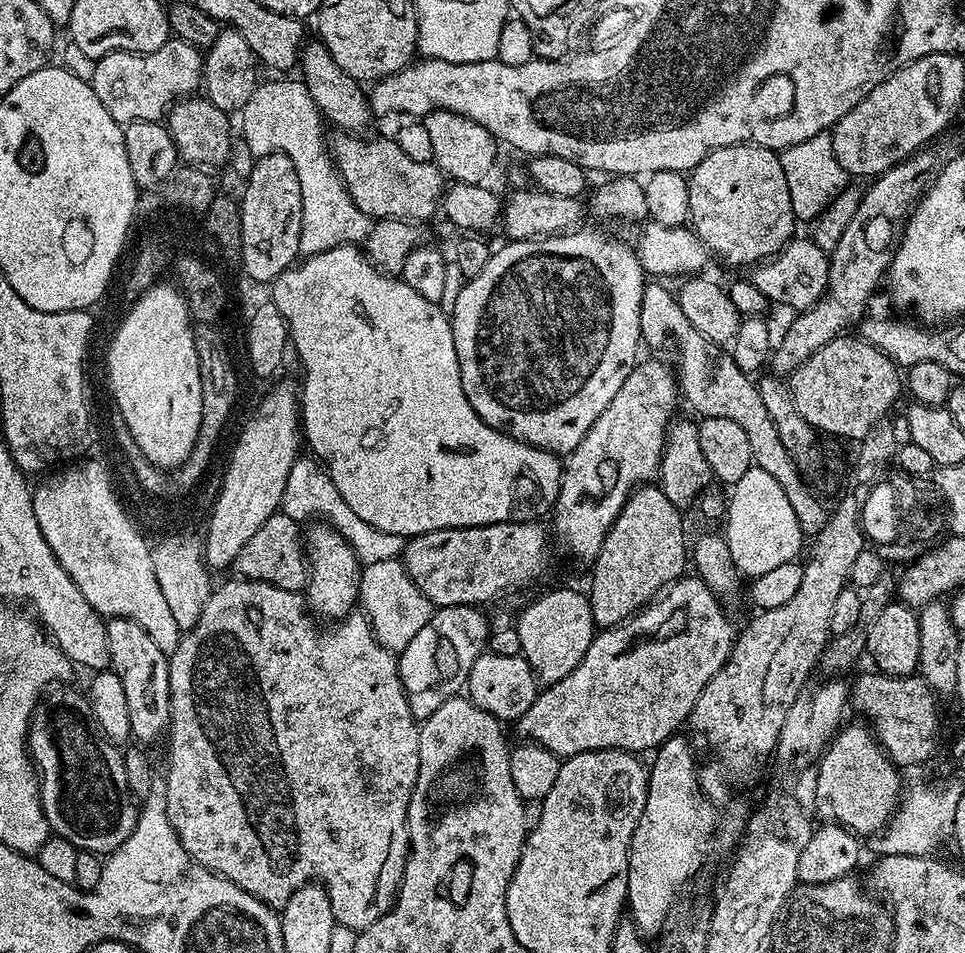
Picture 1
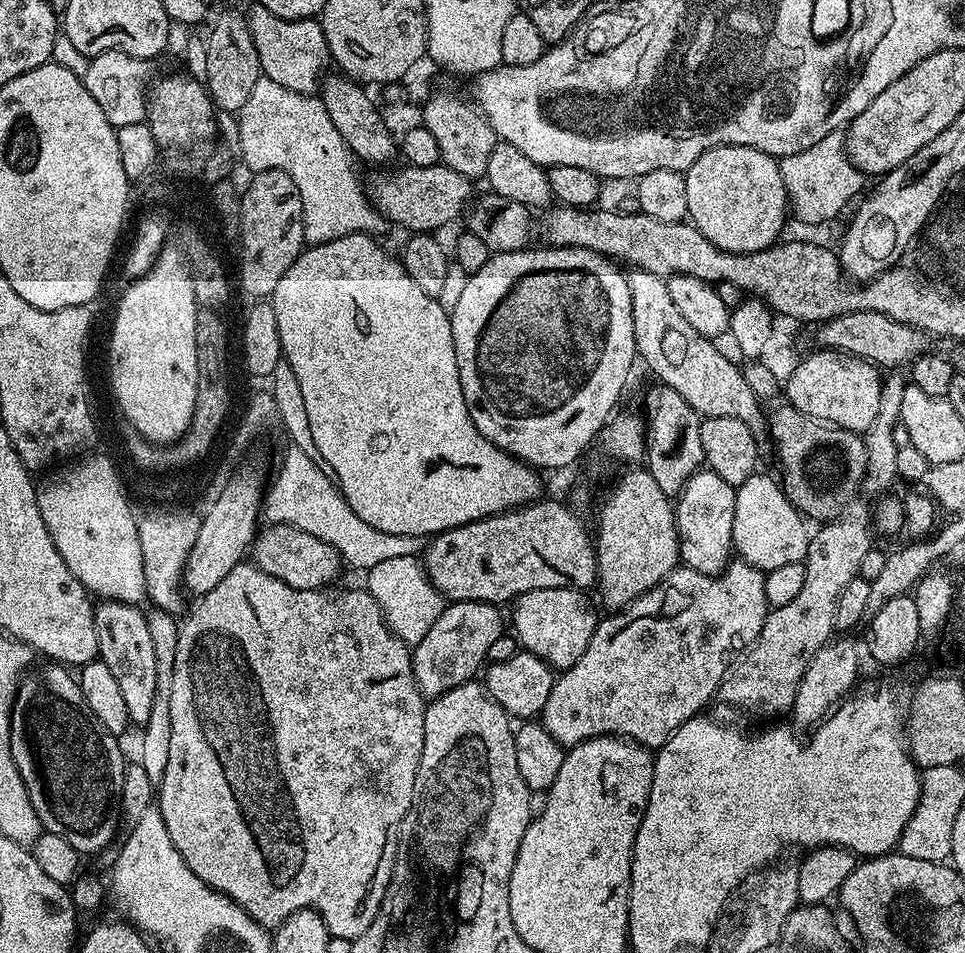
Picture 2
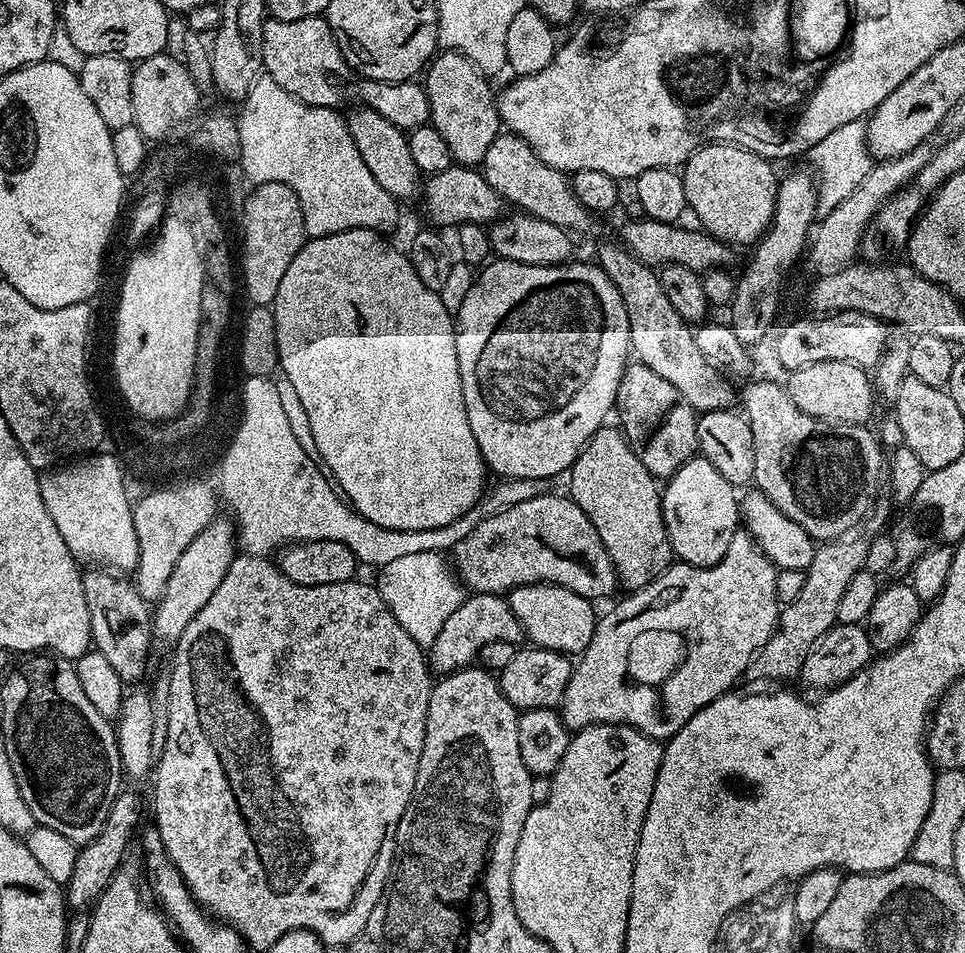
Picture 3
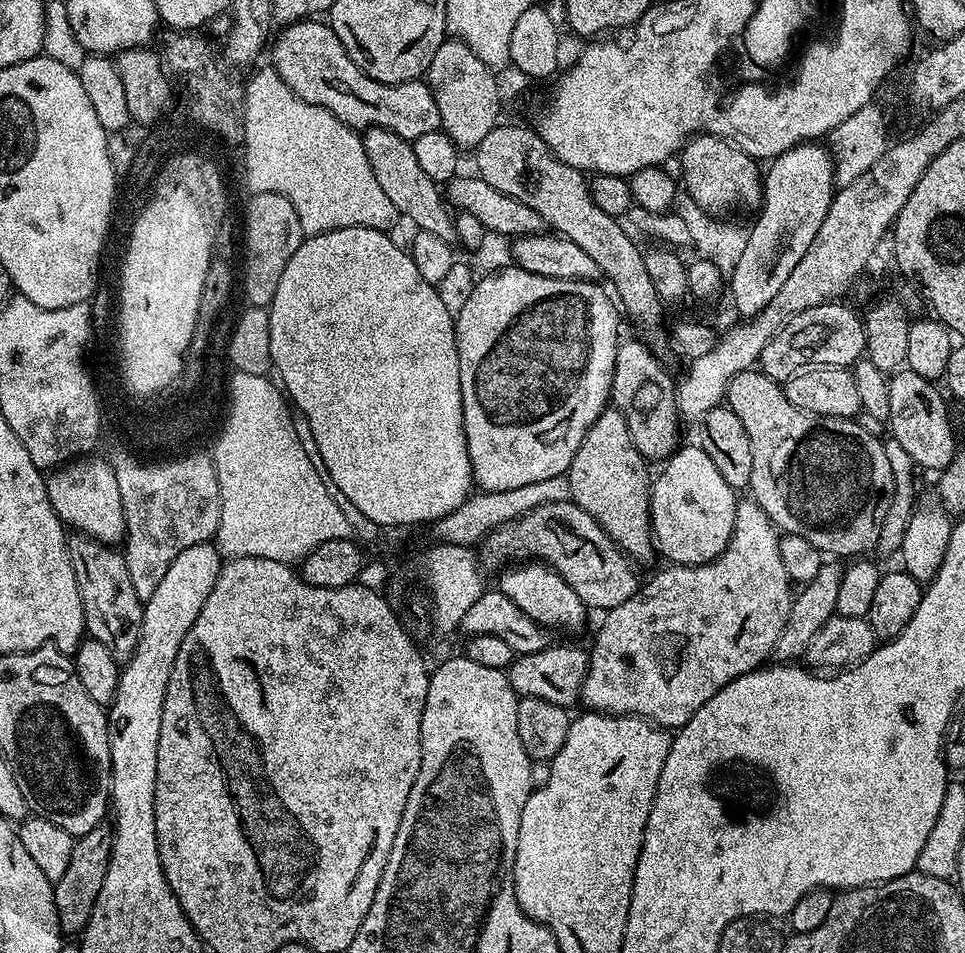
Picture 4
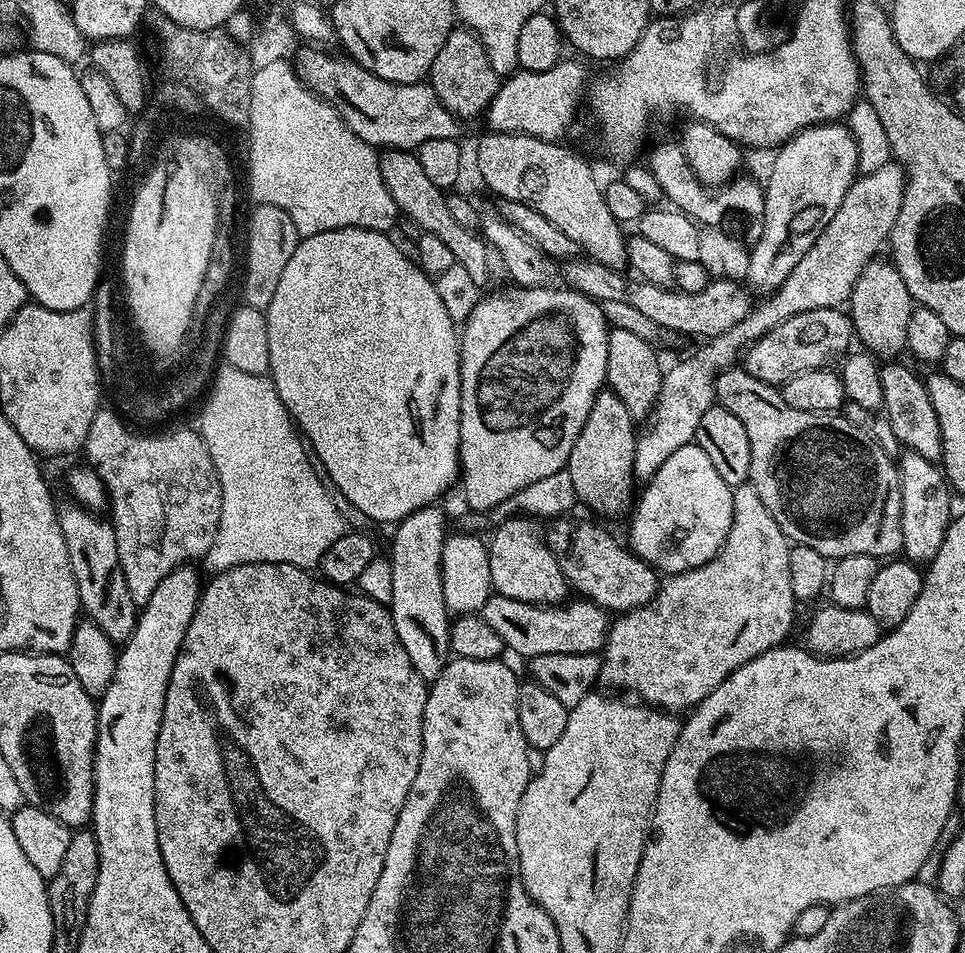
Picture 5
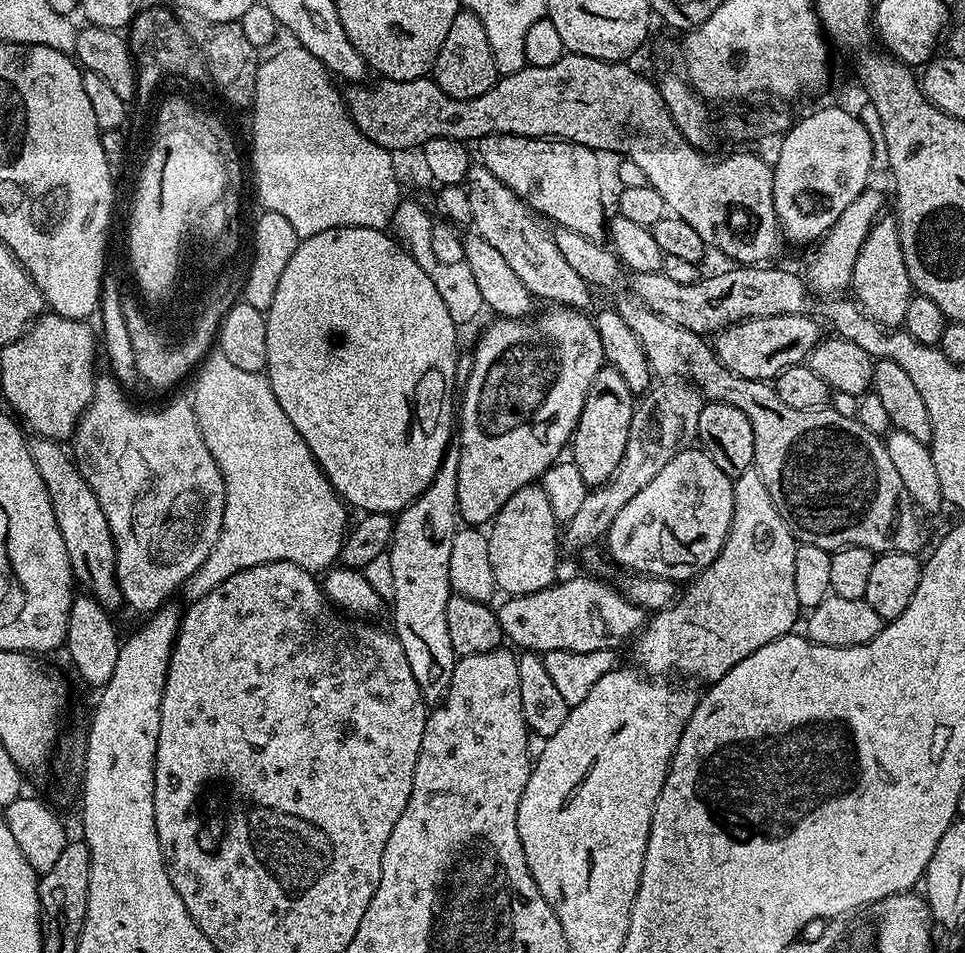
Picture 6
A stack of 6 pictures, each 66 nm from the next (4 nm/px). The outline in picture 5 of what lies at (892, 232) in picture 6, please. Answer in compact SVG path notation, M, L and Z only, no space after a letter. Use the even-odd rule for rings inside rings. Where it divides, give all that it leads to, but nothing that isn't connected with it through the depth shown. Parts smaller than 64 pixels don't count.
M873 258L865 266L858 282L852 291L850 315L852 330L857 341L860 340L872 356L896 358L901 351L907 349L906 330L910 327L910 318L914 301L910 290L906 290L906 282L902 282L902 274L898 274L895 264L887 259Z

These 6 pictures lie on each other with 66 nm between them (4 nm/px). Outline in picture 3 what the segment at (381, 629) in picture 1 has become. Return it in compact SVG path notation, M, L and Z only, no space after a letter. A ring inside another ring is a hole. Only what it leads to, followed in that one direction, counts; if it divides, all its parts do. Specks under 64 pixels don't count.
M438 552L409 554L394 562L386 562L386 566L378 570L377 576L380 577L375 577L374 583L382 594L382 602L386 602L386 606L390 606L390 614L398 618L398 626L402 626L402 630L406 630L406 634L410 634L410 638L414 638L414 642L418 642L425 650L431 649L434 638L438 638L442 626L446 626L446 618L450 618L450 614L454 614L454 610L458 610L466 598L466 589L453 565Z

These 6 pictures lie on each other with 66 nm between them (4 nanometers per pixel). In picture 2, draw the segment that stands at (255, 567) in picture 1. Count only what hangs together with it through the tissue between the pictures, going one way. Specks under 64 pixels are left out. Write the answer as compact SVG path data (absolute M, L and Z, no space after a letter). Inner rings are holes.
M289 524L267 530L269 532L261 531L253 540L250 560L256 567L266 570L270 578L278 578L286 582L286 586L298 590L324 590L339 578L342 569L340 552L330 546L330 542L322 542L322 538L314 538L314 534L306 534L306 530L298 530Z

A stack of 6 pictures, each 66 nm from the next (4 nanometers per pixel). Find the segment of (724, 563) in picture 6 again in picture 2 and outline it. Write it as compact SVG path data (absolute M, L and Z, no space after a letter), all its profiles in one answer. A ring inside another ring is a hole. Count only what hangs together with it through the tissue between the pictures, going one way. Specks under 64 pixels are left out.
M733 559L728 567L718 576L698 574L698 570L687 566L678 566L662 583L654 586L646 594L642 594L633 604L613 611L611 614L608 614L605 620L603 617L597 623L594 634L590 638L590 646L586 650L586 654L582 654L582 658L578 658L578 662L574 662L574 666L563 669L556 676L556 681L550 692L550 698L546 698L546 706L542 713L544 728L550 730L552 737L559 744L565 746L581 744L590 738L598 738L599 736L622 736L629 740L635 740L637 744L642 744L649 750L659 750L687 720L701 715L707 709L704 707L711 702L712 696L714 700L714 697L720 691L721 682L723 682L724 677L728 675L733 667L738 653L745 647L746 642L751 642L758 638L758 634L762 630L762 626L766 622L770 611L768 599L770 599L770 593L765 573L755 568L753 564L746 563L745 560Z

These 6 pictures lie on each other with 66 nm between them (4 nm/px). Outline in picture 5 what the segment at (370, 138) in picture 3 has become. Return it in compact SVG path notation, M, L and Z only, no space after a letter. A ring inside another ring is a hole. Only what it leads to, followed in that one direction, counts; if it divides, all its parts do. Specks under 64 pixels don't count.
M387 149L380 156L380 169L383 182L390 191L397 211L403 217L406 215L418 224L420 232L429 232L434 234L434 238L446 242L446 246L450 246L450 250L454 254L457 265L462 270L467 270L470 278L474 278L476 284L487 285L489 245L479 231L472 231L460 226L457 220L450 216L445 193L438 186L434 186L434 182L430 182L430 178L426 178L415 153L407 149Z

